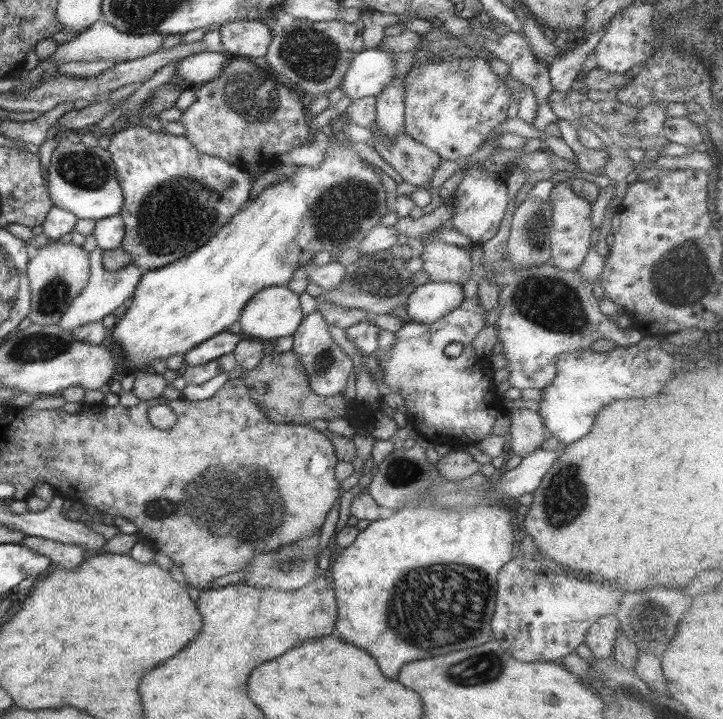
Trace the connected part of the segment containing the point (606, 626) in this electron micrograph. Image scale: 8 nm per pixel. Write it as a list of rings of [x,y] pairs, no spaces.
[[[615,615],[602,617],[593,622],[587,629],[584,644],[589,648],[595,658],[611,657],[613,643],[616,639],[616,630],[619,626],[619,618]]]

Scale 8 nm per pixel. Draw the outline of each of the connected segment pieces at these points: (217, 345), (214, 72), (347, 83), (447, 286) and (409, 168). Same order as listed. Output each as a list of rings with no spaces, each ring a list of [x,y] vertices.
[[[228,331],[215,333],[184,355],[182,368],[205,364],[219,356],[232,354],[239,340],[241,340],[240,333],[229,333]]]
[[[201,51],[179,59],[175,67],[175,75],[191,85],[211,82],[221,74],[229,58],[223,52]]]
[[[417,46],[405,52],[384,52],[383,50],[377,50],[376,47],[363,49],[351,59],[349,70],[347,70],[345,76],[343,76],[340,90],[345,97],[349,97],[351,101],[366,97],[374,98],[379,95],[379,92],[382,92],[383,88],[385,88],[391,80],[397,78],[397,80],[403,81],[405,75],[409,74],[409,70],[411,70],[413,64],[419,64],[419,62],[437,64],[438,62],[445,62],[447,57],[453,56],[450,52],[430,54],[430,52],[426,52],[426,50],[420,50],[420,47]]]
[[[431,282],[421,284],[404,302],[405,316],[410,322],[431,324],[459,306],[463,300],[461,284]]]
[[[375,124],[369,127],[371,147],[379,158],[393,168],[402,182],[411,186],[423,186],[430,182],[433,170],[439,164],[439,156],[425,148],[407,134],[397,134],[389,138]]]

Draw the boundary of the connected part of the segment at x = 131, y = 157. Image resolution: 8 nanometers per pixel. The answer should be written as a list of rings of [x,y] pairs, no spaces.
[[[133,126],[114,133],[109,139],[109,153],[119,183],[123,205],[118,216],[124,224],[120,247],[129,253],[131,263],[142,272],[162,268],[209,242],[249,201],[253,178],[248,172],[216,156],[197,153],[183,136],[153,133]]]

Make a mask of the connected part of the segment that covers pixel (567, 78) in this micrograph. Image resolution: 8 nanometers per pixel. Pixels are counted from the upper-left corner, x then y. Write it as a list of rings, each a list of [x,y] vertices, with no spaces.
[[[604,28],[579,39],[578,44],[570,51],[563,50],[557,58],[553,59],[553,63],[548,66],[551,90],[555,90],[555,92],[570,90],[575,77],[582,76],[580,71],[585,58],[589,52],[591,53],[594,50],[603,32]]]

